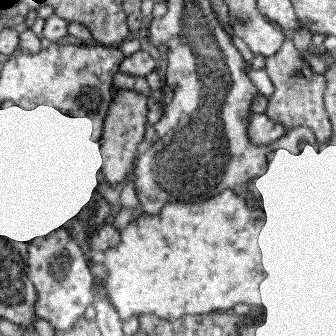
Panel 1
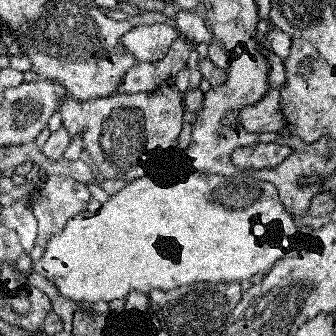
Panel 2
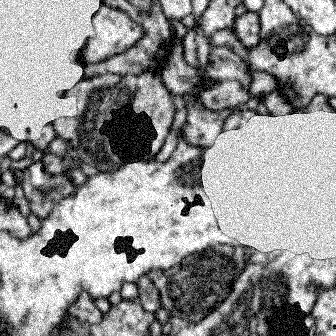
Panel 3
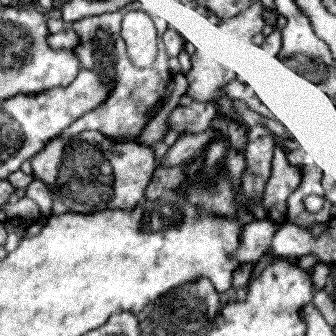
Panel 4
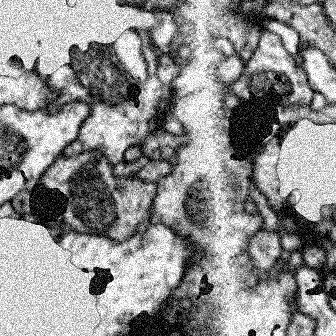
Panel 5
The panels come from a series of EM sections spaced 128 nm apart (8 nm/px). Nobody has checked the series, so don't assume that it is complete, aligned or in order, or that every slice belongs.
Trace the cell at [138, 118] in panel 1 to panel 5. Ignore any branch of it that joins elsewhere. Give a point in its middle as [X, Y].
[94, 202]

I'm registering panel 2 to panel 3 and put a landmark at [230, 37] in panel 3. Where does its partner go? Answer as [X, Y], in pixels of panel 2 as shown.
[250, 68]

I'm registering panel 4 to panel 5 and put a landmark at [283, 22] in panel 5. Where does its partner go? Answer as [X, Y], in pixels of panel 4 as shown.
[322, 8]

